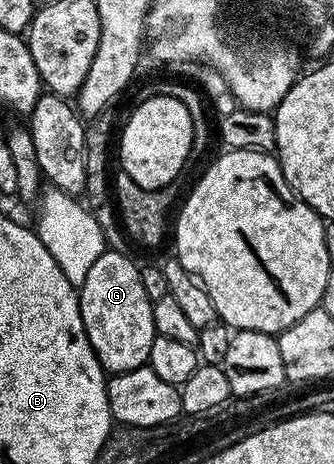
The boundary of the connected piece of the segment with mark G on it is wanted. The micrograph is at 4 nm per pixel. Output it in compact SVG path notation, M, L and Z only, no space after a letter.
M106 248L99 260L95 260L95 264L87 271L87 280L83 280L79 288L79 297L83 328L87 332L91 348L97 353L102 370L110 375L122 374L148 363L151 344L157 338L157 329L153 319L153 299L147 296L143 288L141 266L138 263L133 263L121 250Z

